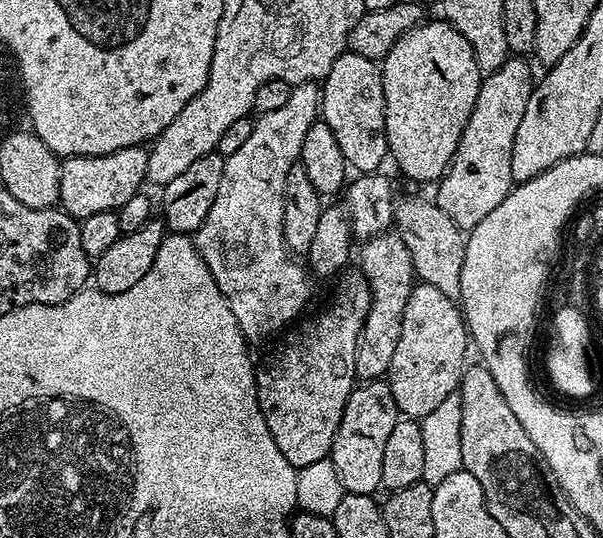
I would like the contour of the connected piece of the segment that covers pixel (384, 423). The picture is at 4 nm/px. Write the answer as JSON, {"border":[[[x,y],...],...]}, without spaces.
{"border":[[[385,379],[361,381],[353,388],[347,397],[331,452],[335,473],[339,473],[339,481],[346,493],[373,495],[381,487],[383,449],[387,446],[387,437],[391,437],[391,429],[395,429],[398,418],[395,397],[391,397],[391,389]]]}

